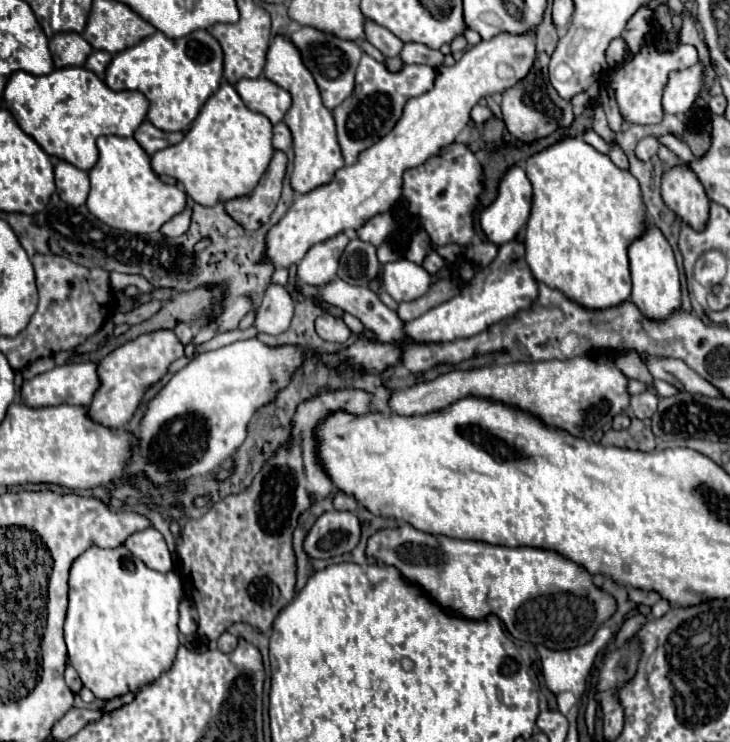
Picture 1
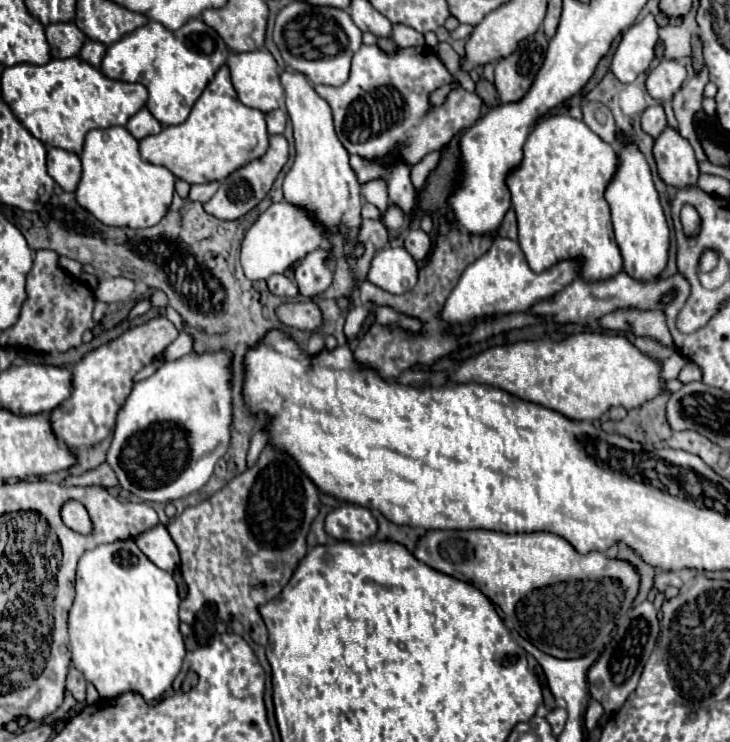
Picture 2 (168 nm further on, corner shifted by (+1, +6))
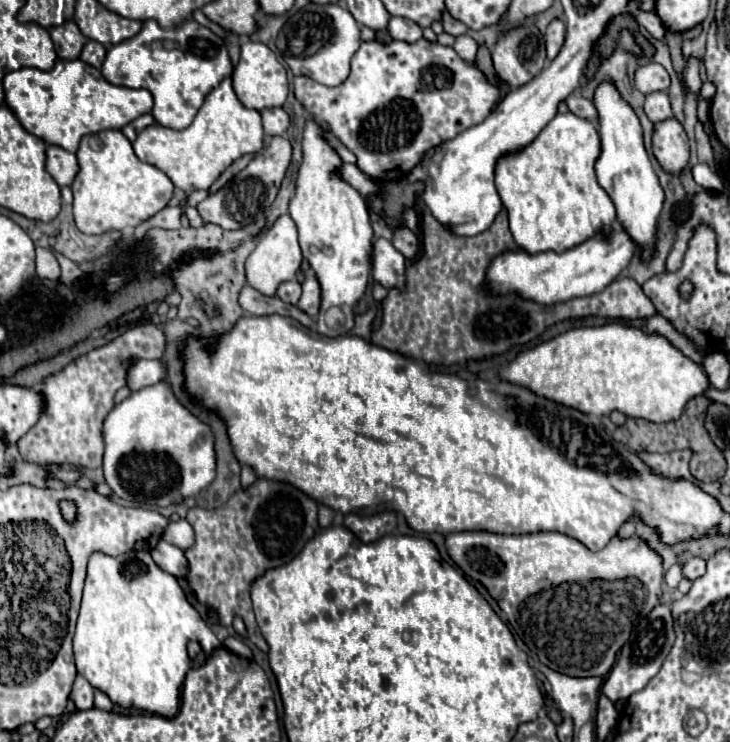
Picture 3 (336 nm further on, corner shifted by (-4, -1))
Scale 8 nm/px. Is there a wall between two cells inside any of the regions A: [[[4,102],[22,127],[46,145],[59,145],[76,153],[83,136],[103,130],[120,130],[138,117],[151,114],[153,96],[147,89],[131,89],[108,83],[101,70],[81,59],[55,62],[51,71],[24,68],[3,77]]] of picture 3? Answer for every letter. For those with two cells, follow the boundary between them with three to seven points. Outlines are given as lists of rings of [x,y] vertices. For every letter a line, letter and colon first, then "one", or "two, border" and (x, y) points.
A: one

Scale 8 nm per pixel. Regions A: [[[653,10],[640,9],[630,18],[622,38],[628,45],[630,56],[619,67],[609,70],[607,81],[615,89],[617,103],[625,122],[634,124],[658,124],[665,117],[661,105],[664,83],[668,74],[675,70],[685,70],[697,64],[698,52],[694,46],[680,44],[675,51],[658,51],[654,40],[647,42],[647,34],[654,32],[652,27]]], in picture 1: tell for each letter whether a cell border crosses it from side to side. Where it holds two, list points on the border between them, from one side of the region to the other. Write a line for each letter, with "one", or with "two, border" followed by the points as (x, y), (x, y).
A: one

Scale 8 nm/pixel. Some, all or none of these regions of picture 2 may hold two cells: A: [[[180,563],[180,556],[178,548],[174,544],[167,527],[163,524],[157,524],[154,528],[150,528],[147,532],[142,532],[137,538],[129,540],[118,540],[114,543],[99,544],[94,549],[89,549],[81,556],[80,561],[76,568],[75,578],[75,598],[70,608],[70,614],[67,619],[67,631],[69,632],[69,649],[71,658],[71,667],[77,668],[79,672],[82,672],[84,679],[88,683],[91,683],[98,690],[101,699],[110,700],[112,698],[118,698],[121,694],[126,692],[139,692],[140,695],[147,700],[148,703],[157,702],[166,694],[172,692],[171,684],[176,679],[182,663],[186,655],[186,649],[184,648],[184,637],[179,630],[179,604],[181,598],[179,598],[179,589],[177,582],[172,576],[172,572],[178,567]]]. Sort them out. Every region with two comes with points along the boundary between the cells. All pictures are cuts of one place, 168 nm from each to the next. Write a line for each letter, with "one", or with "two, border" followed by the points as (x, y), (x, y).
A: two, border (133, 539), (137, 547), (155, 565), (171, 574)

